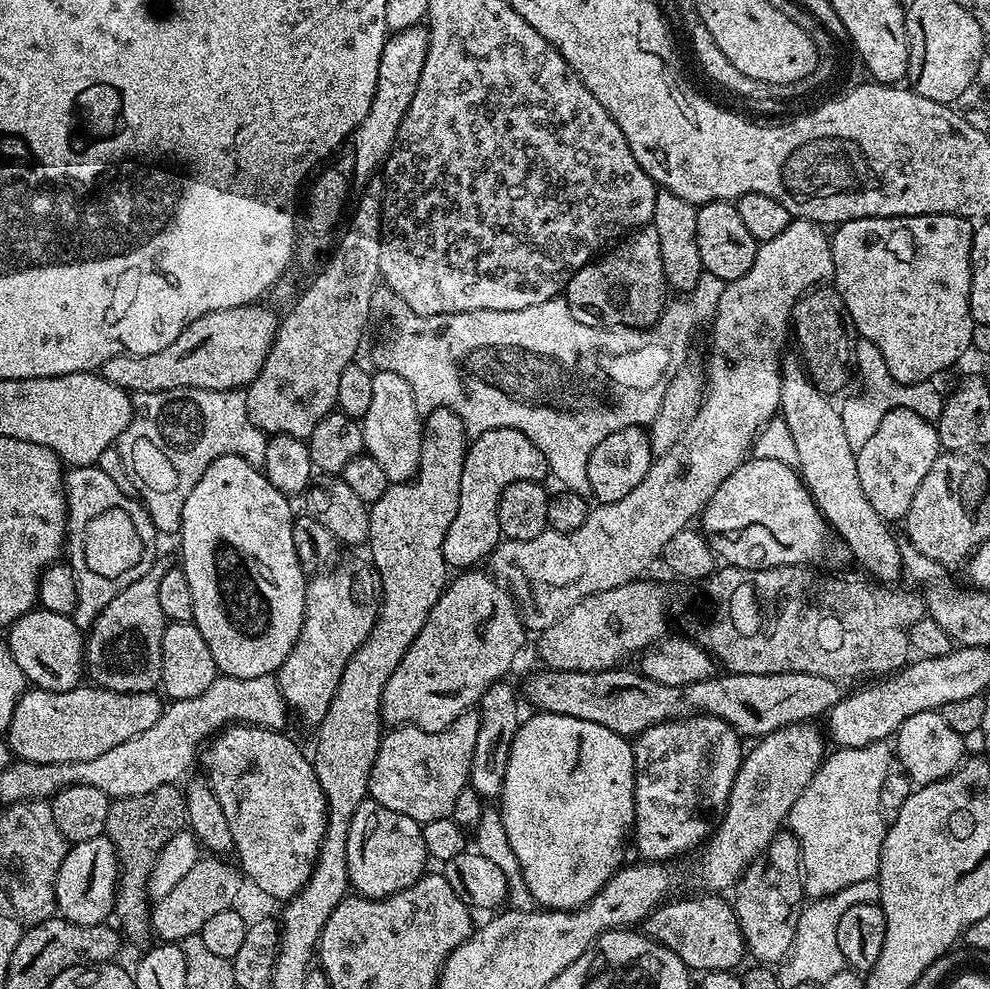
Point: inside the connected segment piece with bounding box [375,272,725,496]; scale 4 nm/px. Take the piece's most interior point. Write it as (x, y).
(565, 384)

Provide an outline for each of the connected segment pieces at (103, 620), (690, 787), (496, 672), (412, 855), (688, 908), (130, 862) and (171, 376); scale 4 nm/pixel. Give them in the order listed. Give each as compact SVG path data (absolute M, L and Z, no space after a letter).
M157 559L138 582L130 582L98 614L86 636L84 658L86 676L93 685L111 692L138 694L151 692L159 685L162 674L162 634L166 623L162 605L158 602L158 585L162 574L170 567L169 561Z
M685 716L683 720L665 720L662 724L650 726L639 736L635 737L632 753L636 759L636 789L634 790L634 802L636 803L636 822L634 825L634 844L636 840L636 848L641 852L643 859L648 862L672 862L675 856L684 856L687 852L695 853L697 849L703 845L716 830L720 819L724 817L724 812L728 809L728 799L730 798L730 790L734 786L734 778L740 769L740 761L742 759L742 748L740 752L740 743L742 737L736 732L726 721L717 716Z
M461 571L457 575L460 577L457 580L455 577L445 587L434 610L430 610L430 618L426 618L426 626L422 626L410 650L406 650L402 662L398 662L398 670L390 674L390 682L386 682L380 703L380 714L385 725L415 726L427 732L446 730L461 714L475 709L482 694L493 684L503 681L504 675L511 670L526 637L524 621L520 618L516 599L507 587L495 575L480 571Z
M365 798L354 810L350 834L346 838L349 885L370 900L393 896L418 882L425 875L430 857L422 838L422 825L398 810L386 810L377 800Z
M720 894L692 896L689 900L669 899L654 908L642 924L644 935L657 940L662 946L674 950L689 970L697 973L726 972L735 969L740 959L745 959L744 935L731 903Z
M167 784L166 786L158 786L158 790L150 790L146 794L138 794L137 796L121 796L113 799L108 805L108 817L106 818L106 835L112 840L112 845L116 848L116 859L120 861L120 879L116 881L116 903L114 905L115 919L120 919L118 923L119 931L122 933L123 939L128 940L132 944L147 945L148 939L153 939L154 933L152 930L152 913L150 911L150 897L148 895L148 883L150 882L150 870L154 870L154 862L156 854L162 850L162 846L166 846L166 842L170 842L170 838L174 838L174 834L181 831L186 824L186 813L184 811L184 792L179 789L176 784Z
M257 302L206 314L193 324L188 324L186 330L182 330L182 334L178 334L178 338L170 342L170 346L166 346L166 350L158 350L158 354L110 358L110 362L104 364L102 375L110 382L114 382L114 386L129 394L165 392L179 388L209 388L215 392L247 389L252 379L262 370L272 349L272 343L276 341L278 316L262 305L263 303Z

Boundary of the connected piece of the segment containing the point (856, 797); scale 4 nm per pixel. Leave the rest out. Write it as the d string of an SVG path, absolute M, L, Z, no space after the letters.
M884 742L872 745L870 750L836 750L833 756L831 753L827 757L826 770L817 772L804 793L794 802L786 824L800 844L805 897L823 898L838 894L838 890L846 890L846 886L854 886L854 882L877 879L886 831L882 814L878 814L878 798L882 791L882 782L886 782L893 764L893 749Z

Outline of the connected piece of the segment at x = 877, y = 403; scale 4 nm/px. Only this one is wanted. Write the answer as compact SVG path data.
M863 338L857 339L854 344L854 368L857 373L864 375L864 384L868 389L861 396L856 396L848 405L840 408L842 426L846 426L846 434L853 446L859 446L878 430L878 422L894 407L909 408L919 416L928 416L933 410L939 409L942 404L942 396L936 393L935 383L899 384L890 373L878 346L874 342Z

